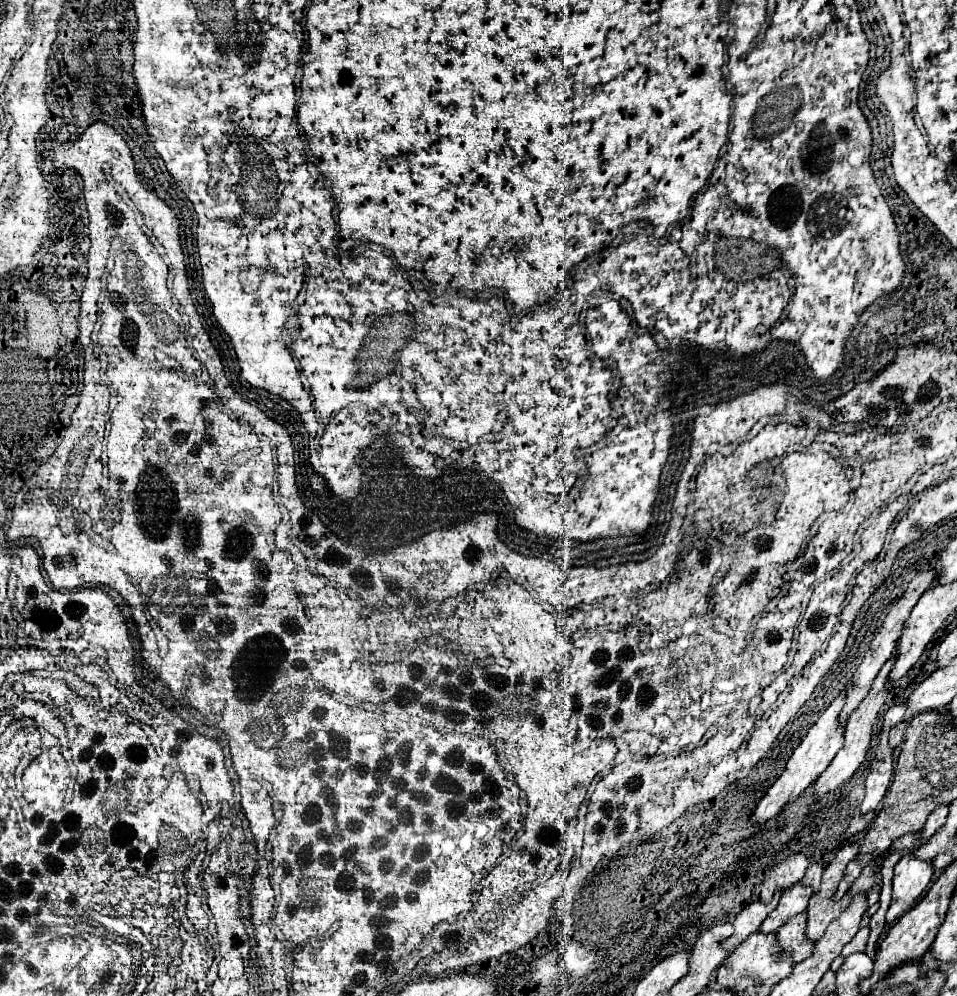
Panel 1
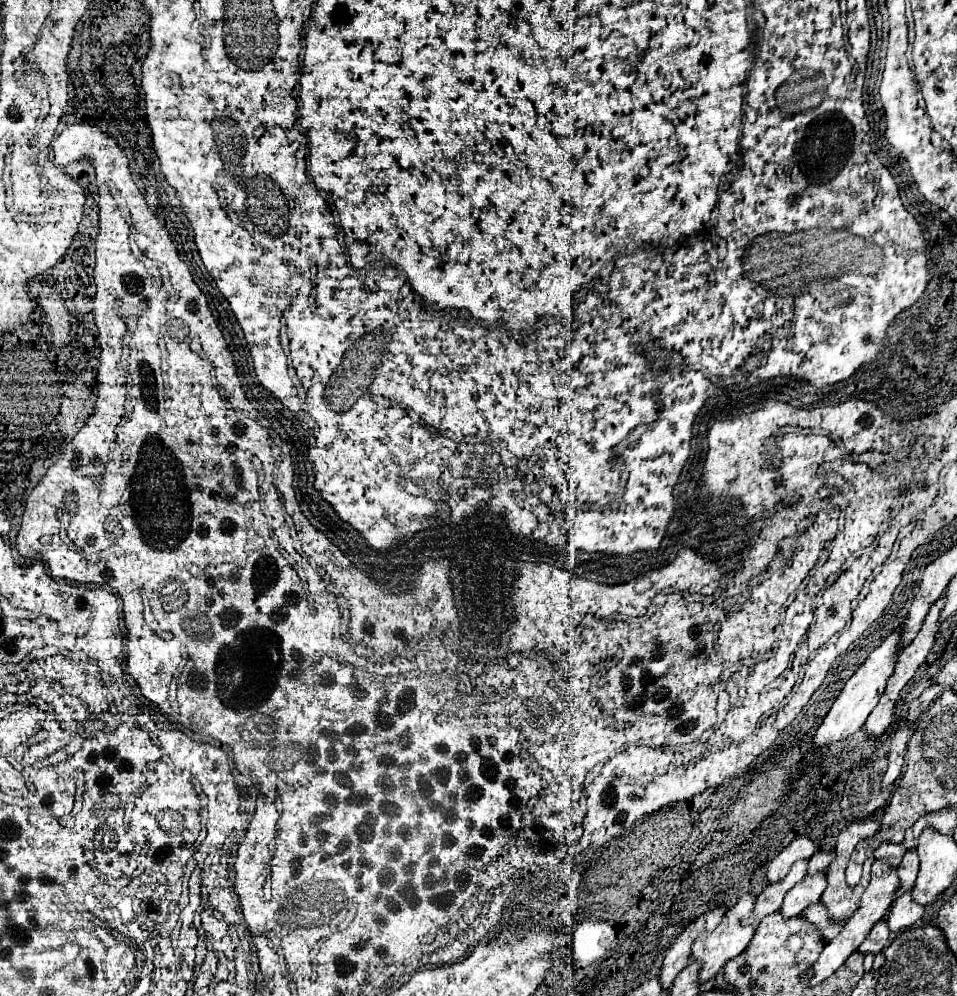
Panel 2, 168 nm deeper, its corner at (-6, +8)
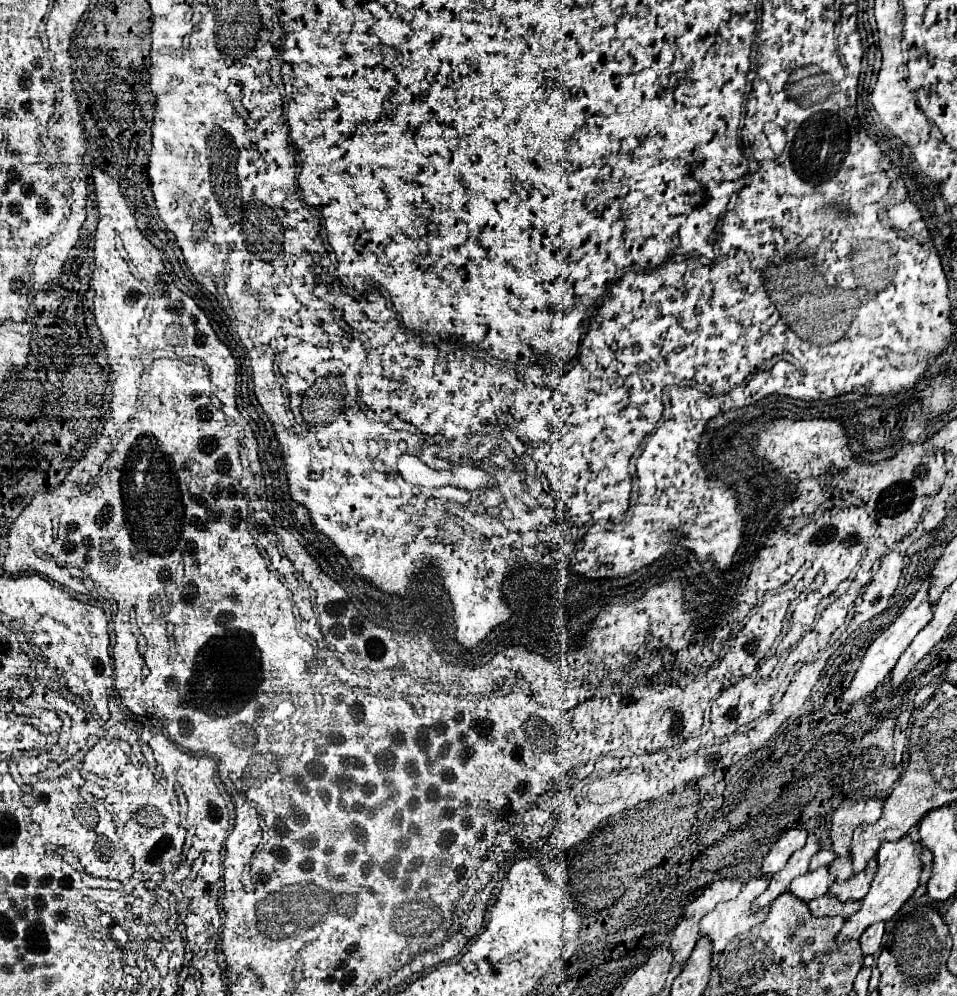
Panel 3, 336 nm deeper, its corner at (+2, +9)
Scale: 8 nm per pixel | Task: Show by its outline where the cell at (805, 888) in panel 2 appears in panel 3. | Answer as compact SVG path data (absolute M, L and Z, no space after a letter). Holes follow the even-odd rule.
M819 868L815 872L807 872L803 876L797 876L791 884L789 884L789 892L795 894L795 898L799 900L813 900L813 898L819 898L823 896L829 886L833 884L833 876L829 874L827 868Z

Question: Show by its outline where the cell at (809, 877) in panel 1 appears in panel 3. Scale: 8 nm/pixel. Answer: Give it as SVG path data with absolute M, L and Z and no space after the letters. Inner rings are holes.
M819 850L813 858L811 858L811 870L817 870L817 868L821 868L821 866L829 866L831 862L835 860L835 854L831 852L831 850Z

